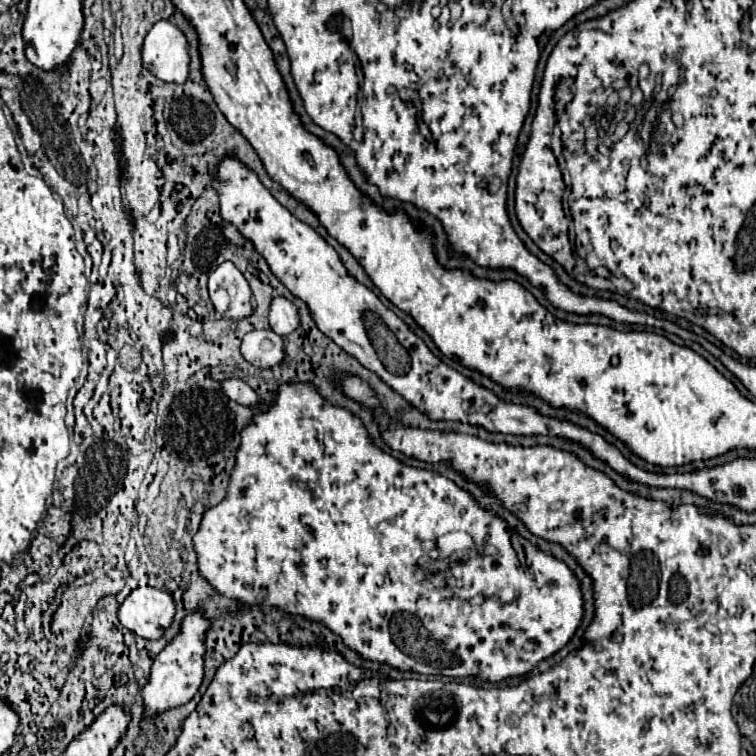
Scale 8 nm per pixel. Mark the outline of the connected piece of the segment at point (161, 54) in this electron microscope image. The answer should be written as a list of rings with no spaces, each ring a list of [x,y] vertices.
[[[157,21],[143,41],[143,67],[167,83],[185,83],[189,75],[187,39],[171,21]]]

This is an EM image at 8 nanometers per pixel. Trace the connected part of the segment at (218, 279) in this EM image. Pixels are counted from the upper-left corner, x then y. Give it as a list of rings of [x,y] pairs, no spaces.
[[[223,261],[209,275],[209,295],[223,319],[241,319],[253,313],[251,287],[231,261]]]

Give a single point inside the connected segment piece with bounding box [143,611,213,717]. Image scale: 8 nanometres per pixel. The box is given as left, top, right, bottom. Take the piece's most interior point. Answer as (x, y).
(177, 672)

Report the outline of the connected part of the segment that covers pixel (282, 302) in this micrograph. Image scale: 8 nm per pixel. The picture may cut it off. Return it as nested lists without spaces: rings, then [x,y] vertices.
[[[275,297],[271,303],[269,321],[273,327],[299,327],[299,313],[285,297]]]

